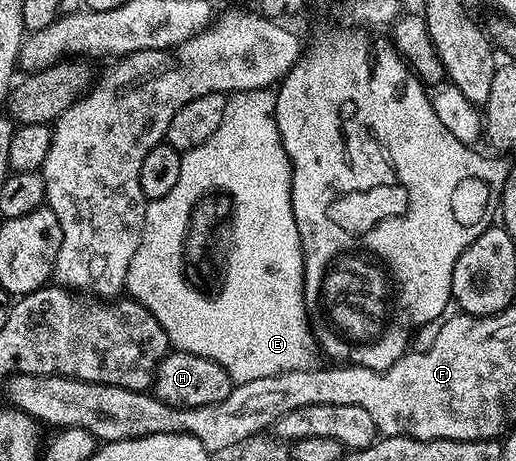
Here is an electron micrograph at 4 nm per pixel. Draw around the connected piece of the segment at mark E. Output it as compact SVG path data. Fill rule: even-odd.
M272 89L238 90L228 95L223 124L219 124L219 128L215 128L215 132L207 136L207 140L203 140L199 148L191 148L182 153L179 181L175 183L175 188L171 188L167 196L152 199L146 205L143 236L127 268L125 281L128 297L146 306L151 316L155 316L155 320L163 324L163 332L167 332L170 343L177 350L203 356L207 360L215 360L215 364L222 366L237 384L287 371L312 369L316 365L317 352L319 353L319 342L312 331L311 320L305 306L305 253L301 250L299 228L295 224L295 212L291 208L293 169L283 148L283 140L279 136L276 112L277 96Z

